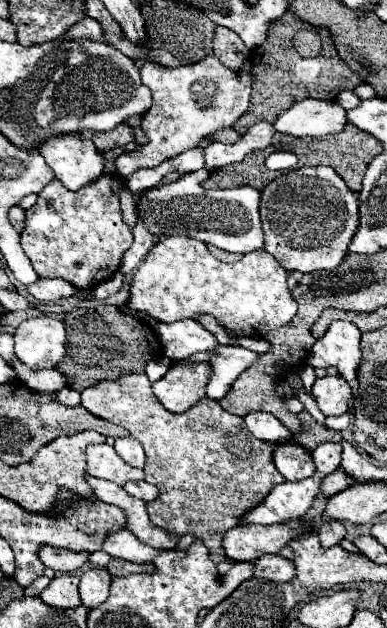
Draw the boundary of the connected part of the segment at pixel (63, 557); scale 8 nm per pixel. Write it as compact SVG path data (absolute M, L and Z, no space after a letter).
M42 546L40 548L42 564L56 570L56 572L78 572L82 566L88 564L88 556L90 556L90 552L74 554L70 550L52 548L52 546Z

